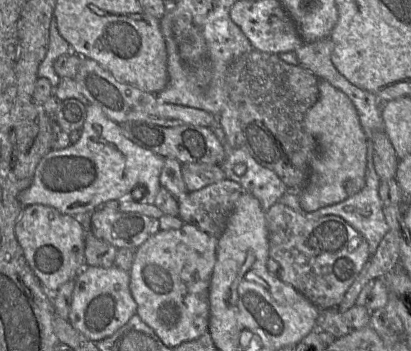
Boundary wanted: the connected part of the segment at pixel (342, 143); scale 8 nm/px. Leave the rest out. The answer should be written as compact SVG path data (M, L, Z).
M318 79L318 86L319 98L304 118L305 130L318 144L308 182L298 190L300 205L307 212L342 202L361 191L365 186L367 167L368 138L352 101L324 79Z

